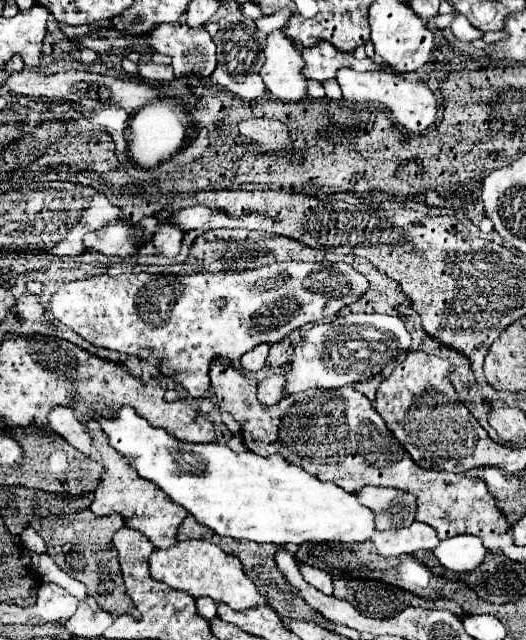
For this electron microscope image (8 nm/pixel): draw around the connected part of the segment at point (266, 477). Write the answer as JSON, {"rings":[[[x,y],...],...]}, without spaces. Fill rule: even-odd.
{"rings":[[[122,407],[116,421],[94,417],[100,419],[110,445],[130,461],[138,475],[154,481],[174,503],[186,507],[198,523],[222,537],[276,545],[372,541],[380,555],[404,555],[438,545],[436,531],[420,521],[406,529],[378,531],[376,513],[364,507],[356,493],[320,481],[304,467],[288,463],[282,455],[262,457],[248,449],[234,453],[222,443],[178,443],[178,439],[152,427],[130,407]]]}

